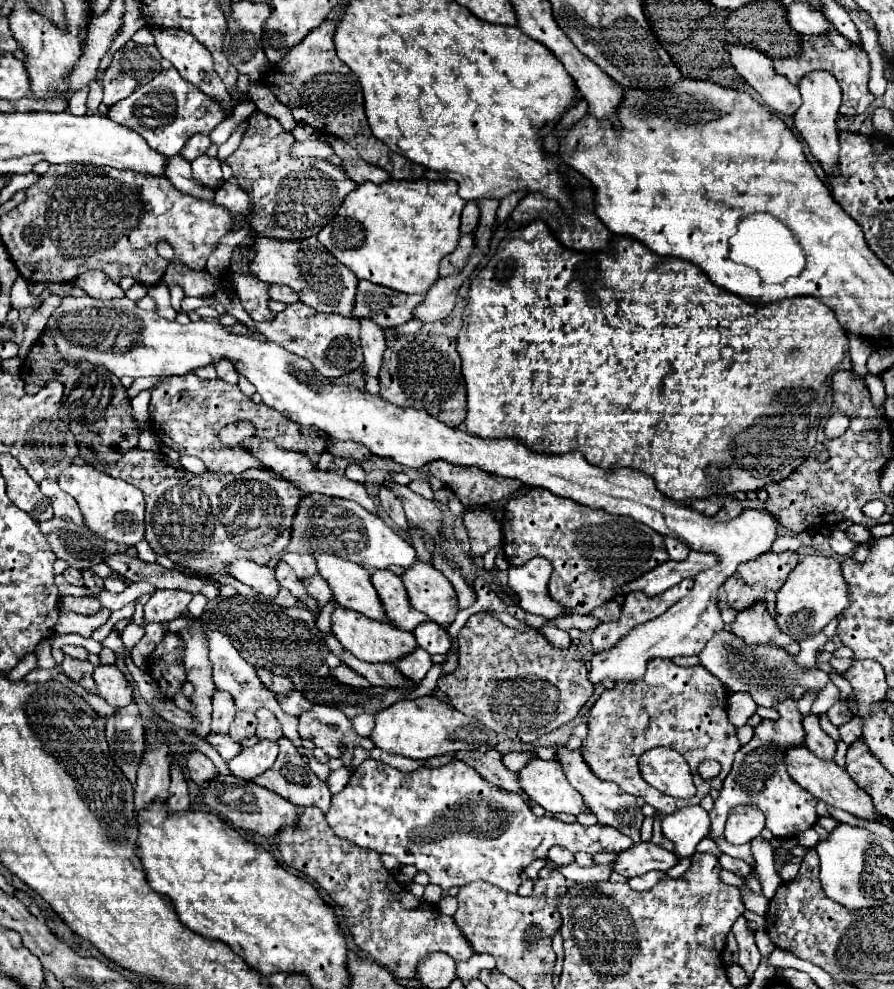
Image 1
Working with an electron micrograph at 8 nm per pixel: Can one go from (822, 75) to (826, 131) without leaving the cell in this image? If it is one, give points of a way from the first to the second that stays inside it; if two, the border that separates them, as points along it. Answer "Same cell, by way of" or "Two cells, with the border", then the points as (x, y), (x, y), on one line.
Same cell, by way of (821, 113)

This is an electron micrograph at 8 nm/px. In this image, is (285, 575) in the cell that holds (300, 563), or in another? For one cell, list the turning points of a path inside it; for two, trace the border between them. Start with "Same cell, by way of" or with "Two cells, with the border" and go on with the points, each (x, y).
Two cells, with the border (282, 560), (294, 570), (296, 576), (302, 581)

